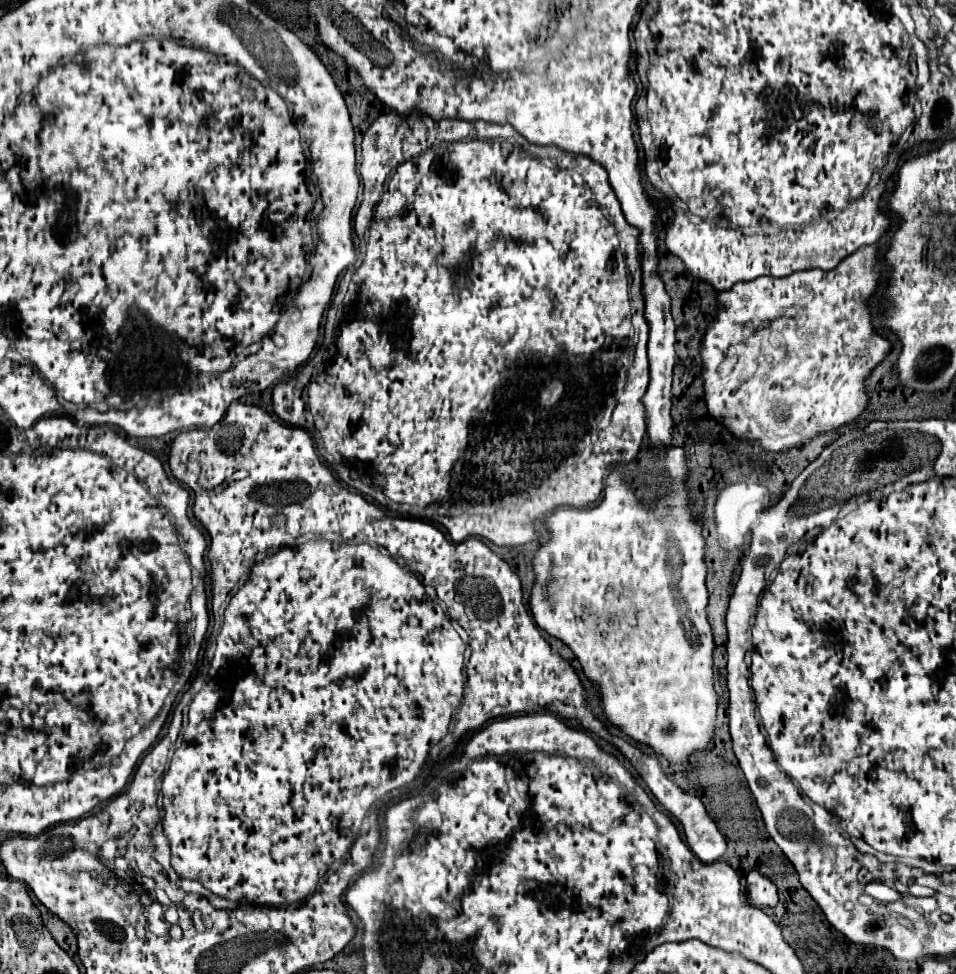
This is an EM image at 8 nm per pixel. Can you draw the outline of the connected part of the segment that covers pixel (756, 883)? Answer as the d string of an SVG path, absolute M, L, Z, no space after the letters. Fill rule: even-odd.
M750 870L746 876L746 882L748 882L746 894L748 894L750 904L756 904L758 908L778 904L778 892L776 892L776 886L772 884L770 878L760 874L758 870Z

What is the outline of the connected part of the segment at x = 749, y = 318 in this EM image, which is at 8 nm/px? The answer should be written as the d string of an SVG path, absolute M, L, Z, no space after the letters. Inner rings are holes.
M864 246L844 258L834 272L804 270L784 278L760 276L720 292L720 312L702 338L708 412L734 436L754 438L768 452L802 446L816 434L836 430L858 418L868 404L864 378L890 352L890 342L874 332L866 308L866 300L878 284L876 262L876 246Z

